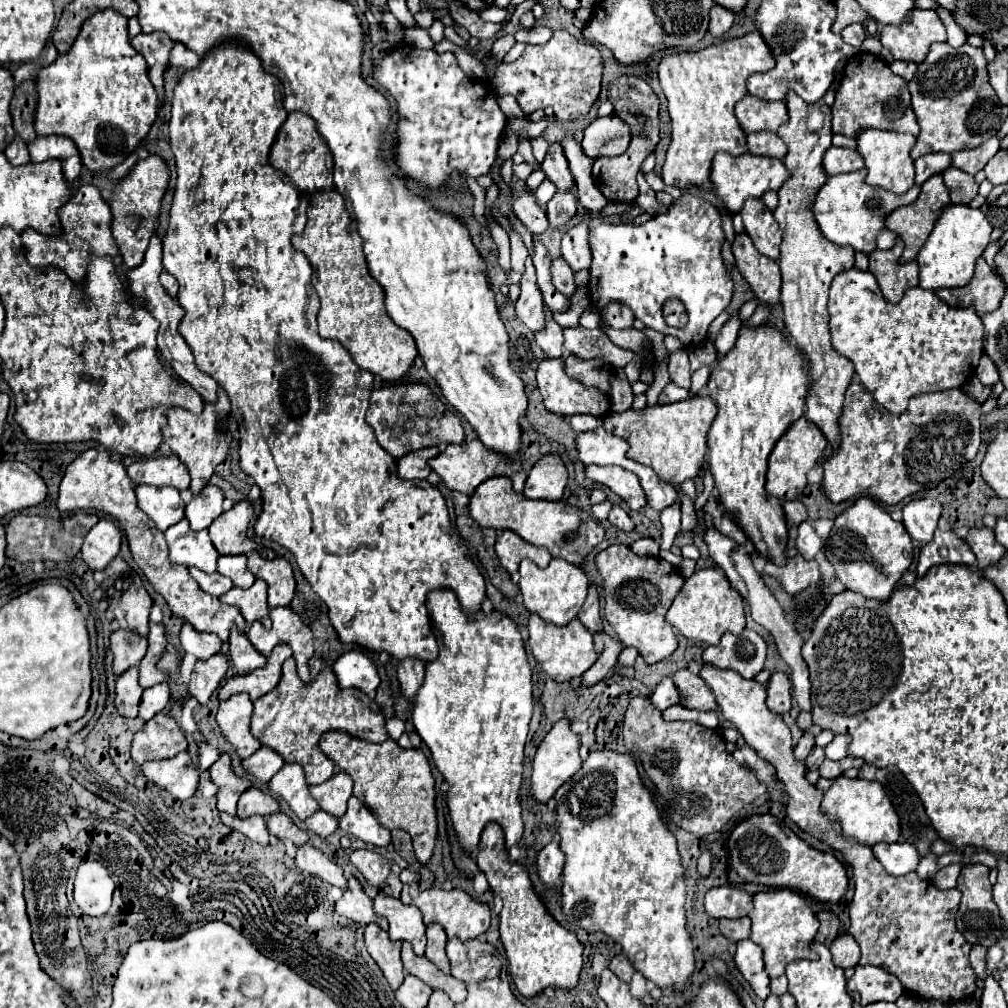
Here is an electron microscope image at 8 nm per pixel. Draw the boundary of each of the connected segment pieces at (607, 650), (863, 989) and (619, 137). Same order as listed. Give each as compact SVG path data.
M605 633L593 635L593 637L595 637L595 649L597 649L599 657L597 657L597 661L593 663L593 667L587 669L587 671L583 673L583 677L581 677L581 687L585 687L585 689L595 687L599 681L603 681L605 675L607 675L607 673L613 669L613 665L617 663L617 655L621 653L621 645L619 645L613 637L605 635Z
M857 965L853 977L847 981L847 989L857 991L861 995L861 1003L895 1002L899 995L903 995L901 981L895 975L871 965Z
M617 115L595 119L585 131L581 147L587 157L615 157L629 147L629 127Z

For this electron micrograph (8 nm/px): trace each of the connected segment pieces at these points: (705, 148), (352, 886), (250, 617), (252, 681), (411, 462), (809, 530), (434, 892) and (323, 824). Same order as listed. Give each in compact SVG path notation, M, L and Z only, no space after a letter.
M751 31L743 37L727 39L721 43L713 43L701 51L683 51L675 55L667 55L659 61L659 83L661 89L669 101L669 117L673 125L671 133L671 145L667 151L667 159L663 165L663 181L667 185L677 185L679 189L685 189L687 185L701 185L709 191L709 163L717 151L727 151L731 155L741 155L747 151L745 147L745 133L741 125L737 123L737 117L733 113L733 107L739 99L745 97L745 79L753 73L763 73L773 67L773 55L761 35L757 31Z
M355 877L349 879L347 891L343 893L343 897L335 903L335 913L359 923L359 925L369 925L375 923L381 929L387 929L385 919L381 919L379 915L373 915L373 901L363 893L359 881Z
M255 579L255 583L249 589L237 589L233 587L225 595L219 597L221 603L235 605L241 609L241 615L251 625L253 621L261 621L269 615L267 607L267 583L261 579Z
M283 643L277 645L273 649L273 653L267 657L267 665L263 669L257 669L249 675L239 675L239 677L227 679L227 683L219 689L219 699L225 701L237 693L247 693L251 697L251 701L263 697L273 687L277 687L277 683L281 681L281 665L289 657L291 657L289 647Z
M427 447L421 451L411 451L409 455L403 455L397 459L397 475L401 479L427 479L431 473L427 459L435 457L439 453L439 447Z
M805 521L799 525L799 535L797 535L795 547L797 547L799 555L803 555L805 559L813 559L817 555L817 551L821 549L821 539L813 531L813 527Z
M403 869L399 875L401 883L403 883L403 891L401 891L401 901L405 905L415 905L421 913L423 913L423 923L431 925L431 923L439 923L445 933L447 939L475 939L479 935L483 935L489 929L489 907L485 903L479 903L475 899L471 899L465 891L461 889L451 889L451 891L443 891L443 889L427 889L427 891L417 891L417 873L411 869Z
M319 809L317 813L313 813L313 817L309 817L309 819L305 821L305 825L307 825L309 831L313 831L313 833L317 833L321 839L325 839L325 837L329 837L329 835L337 829L339 821L337 821L337 817L333 817L333 815L329 815L329 813L325 813L325 811Z

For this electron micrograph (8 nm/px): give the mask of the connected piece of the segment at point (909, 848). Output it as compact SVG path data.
M897 841L897 843L877 843L871 847L875 859L883 865L883 869L889 875L907 875L911 871L915 871L917 863L919 863L919 855L917 849L909 843Z

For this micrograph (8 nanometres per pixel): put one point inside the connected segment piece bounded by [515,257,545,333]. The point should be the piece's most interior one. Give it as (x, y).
(529, 306)

